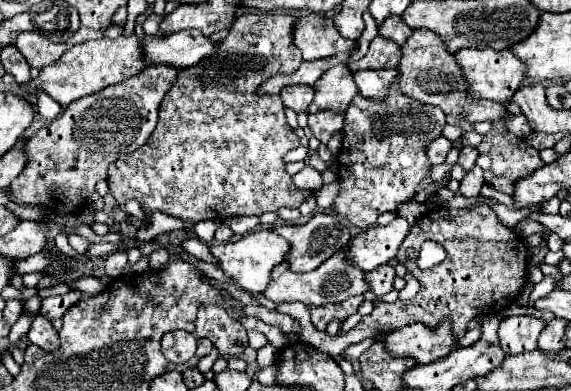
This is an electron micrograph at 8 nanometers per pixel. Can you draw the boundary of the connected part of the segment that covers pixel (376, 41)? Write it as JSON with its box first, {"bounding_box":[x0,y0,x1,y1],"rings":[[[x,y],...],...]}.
{"bounding_box":[348,35,400,73],"rings":[[[380,35],[372,39],[368,53],[360,61],[350,61],[348,69],[352,73],[360,69],[394,69],[400,59],[400,45],[382,39]]]}

